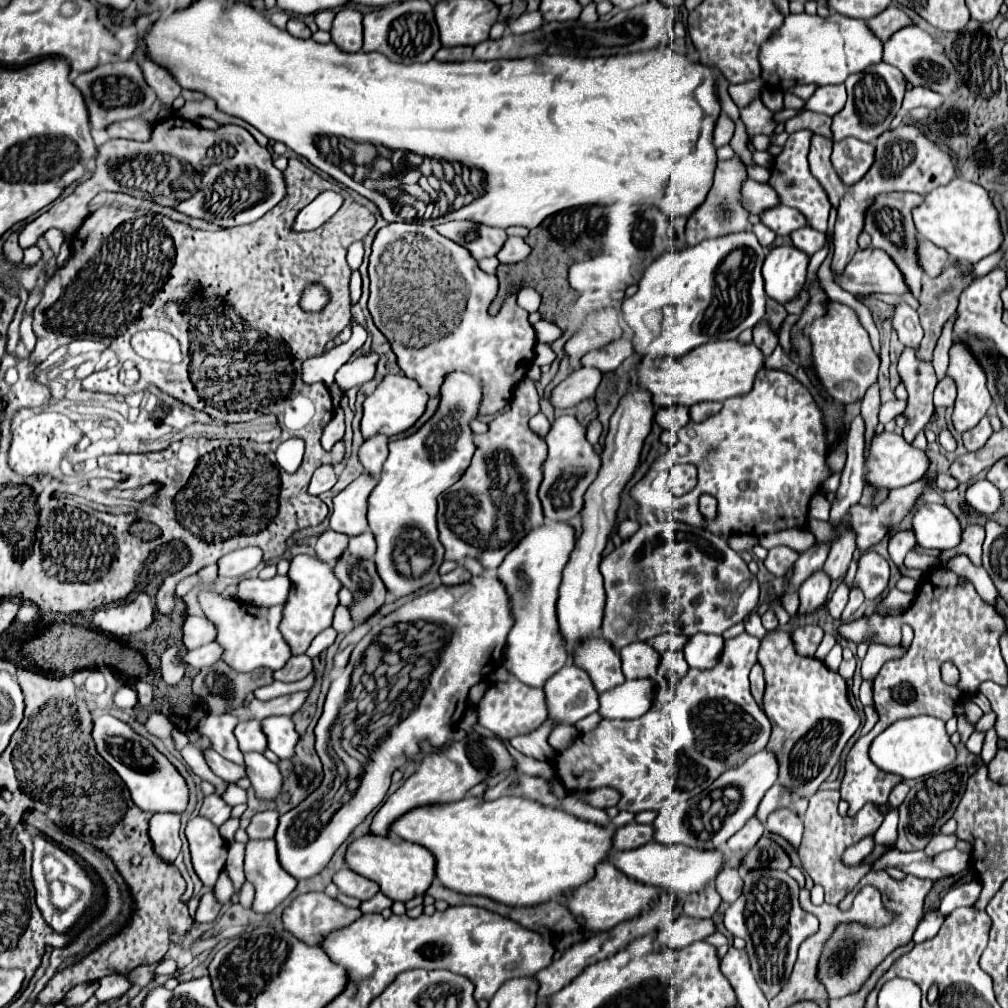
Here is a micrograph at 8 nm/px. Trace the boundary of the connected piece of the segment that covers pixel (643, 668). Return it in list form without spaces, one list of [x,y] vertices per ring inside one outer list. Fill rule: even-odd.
[[[631,643],[619,651],[623,661],[625,679],[655,679],[655,669],[659,665],[659,651],[649,643]]]

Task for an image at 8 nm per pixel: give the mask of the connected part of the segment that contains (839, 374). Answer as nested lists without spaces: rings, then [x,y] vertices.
[[[829,301],[827,315],[815,319],[815,323],[807,327],[807,335],[811,335],[813,371],[817,381],[825,387],[825,391],[843,405],[863,399],[867,387],[871,387],[871,383],[877,381],[879,359],[873,353],[869,335],[861,325],[857,313],[843,303]]]

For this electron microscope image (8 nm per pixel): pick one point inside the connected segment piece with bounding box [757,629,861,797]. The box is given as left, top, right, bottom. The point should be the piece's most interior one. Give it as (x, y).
(807, 704)

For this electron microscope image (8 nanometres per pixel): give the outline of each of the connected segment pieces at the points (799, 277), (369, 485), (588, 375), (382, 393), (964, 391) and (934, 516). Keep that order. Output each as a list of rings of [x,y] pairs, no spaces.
[[[793,245],[773,247],[763,263],[767,295],[779,303],[793,299],[805,281],[807,263],[809,257]]]
[[[361,473],[333,499],[333,513],[329,517],[329,525],[333,531],[353,537],[369,529],[365,517],[367,497],[371,495],[375,485],[375,479],[371,479],[367,473]]]
[[[595,367],[579,369],[553,389],[549,403],[553,405],[553,409],[575,407],[581,401],[595,397],[595,391],[601,383],[601,377],[603,377],[603,373]]]
[[[385,375],[379,387],[363,403],[363,419],[361,419],[363,437],[369,439],[371,435],[377,433],[391,437],[407,431],[423,415],[427,401],[429,401],[427,391],[423,391],[423,387],[415,383],[415,379],[407,379],[405,375]]]
[[[953,339],[949,349],[949,369],[947,377],[951,377],[957,385],[957,401],[953,409],[953,425],[959,433],[975,427],[981,417],[987,413],[991,405],[991,395],[987,391],[987,375],[975,359],[973,351],[959,341]]]
[[[917,505],[913,531],[923,549],[953,549],[961,543],[963,525],[945,505]]]

